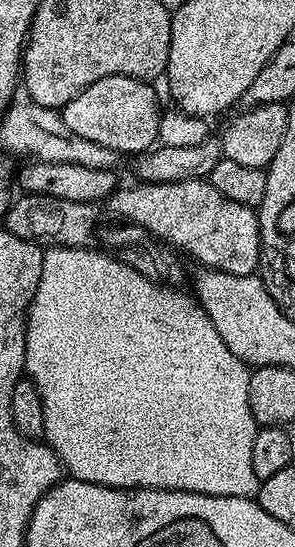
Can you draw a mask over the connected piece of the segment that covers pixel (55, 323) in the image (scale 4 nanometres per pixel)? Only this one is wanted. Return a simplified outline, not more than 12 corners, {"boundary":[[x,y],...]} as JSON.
{"boundary":[[48,247],[24,373],[72,477],[256,499],[192,293]]}

